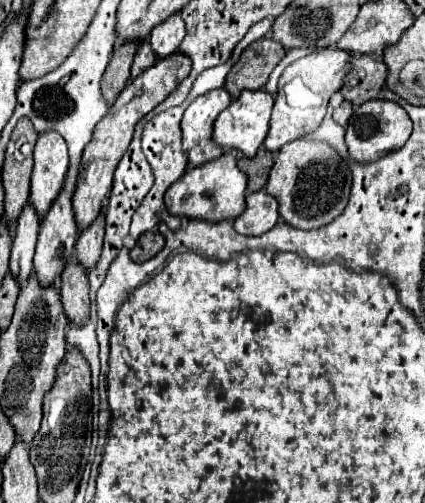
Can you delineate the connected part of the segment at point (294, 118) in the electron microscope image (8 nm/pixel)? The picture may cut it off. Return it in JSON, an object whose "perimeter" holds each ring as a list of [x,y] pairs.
{"perimeter":[[[326,47],[326,49],[312,51],[310,55],[290,63],[290,67],[284,69],[278,81],[278,95],[276,95],[274,109],[272,109],[270,131],[264,141],[264,147],[268,151],[276,153],[282,145],[304,137],[306,133],[314,131],[322,123],[328,101],[332,93],[340,89],[342,77],[348,71],[348,61],[350,61],[350,53],[338,47]]]}

